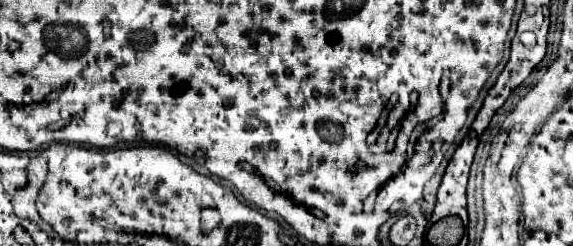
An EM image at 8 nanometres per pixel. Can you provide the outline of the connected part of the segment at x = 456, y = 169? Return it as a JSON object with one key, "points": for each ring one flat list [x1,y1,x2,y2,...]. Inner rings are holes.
{"points":[[468,136,454,152,442,176,442,184,438,188,438,198,436,198,436,208,430,220,440,220,452,214,466,218,466,182,468,182,468,172,470,172,470,164,472,164,477,145,478,139]]}

